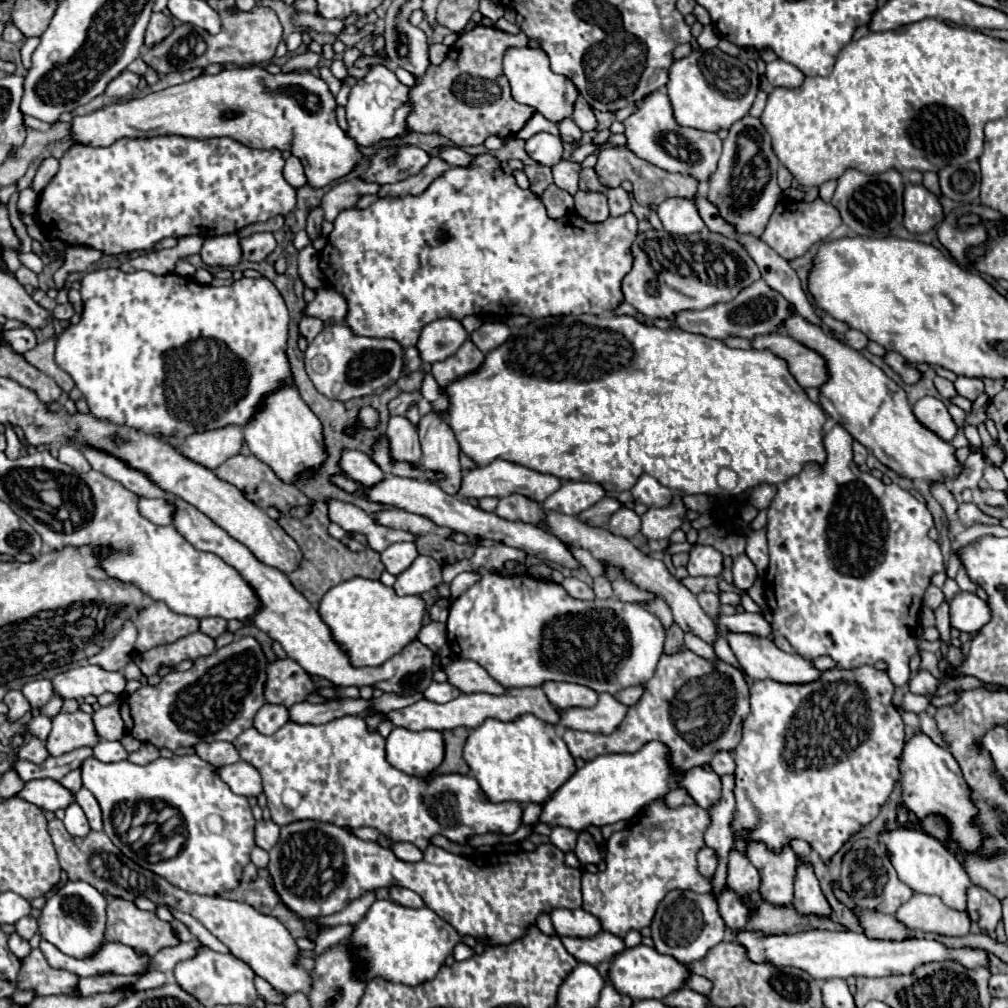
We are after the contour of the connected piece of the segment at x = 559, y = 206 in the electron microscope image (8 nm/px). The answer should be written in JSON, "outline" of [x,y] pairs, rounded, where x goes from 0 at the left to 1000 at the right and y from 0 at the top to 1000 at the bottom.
{"outline":[[[546,183],[546,185],[538,190],[538,200],[540,200],[540,204],[544,206],[544,212],[546,212],[548,216],[562,214],[562,212],[569,206],[567,194],[565,194],[562,188],[554,187],[552,183]]]}

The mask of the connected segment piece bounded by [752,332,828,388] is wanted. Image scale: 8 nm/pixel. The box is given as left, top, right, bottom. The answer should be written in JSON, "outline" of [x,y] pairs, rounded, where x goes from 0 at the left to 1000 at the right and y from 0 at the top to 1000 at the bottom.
{"outline":[[[764,329],[758,333],[746,335],[746,345],[752,347],[764,347],[772,355],[780,357],[784,371],[790,375],[790,379],[796,385],[802,383],[813,383],[821,375],[821,369],[817,365],[817,357],[813,351],[806,349],[804,345],[798,345],[784,333],[778,333],[776,329]]]}

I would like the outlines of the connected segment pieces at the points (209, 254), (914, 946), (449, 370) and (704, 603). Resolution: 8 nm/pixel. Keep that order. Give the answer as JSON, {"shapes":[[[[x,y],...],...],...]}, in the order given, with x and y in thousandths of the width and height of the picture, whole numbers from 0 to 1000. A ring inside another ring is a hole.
{"shapes":[[[[236,232],[204,236],[202,244],[198,248],[198,256],[204,264],[222,264],[222,266],[234,264],[240,258]]],[[[804,923],[792,927],[778,927],[778,929],[758,929],[756,925],[736,925],[730,927],[730,935],[738,937],[742,950],[746,954],[762,952],[770,958],[788,958],[804,968],[813,972],[823,970],[875,970],[887,966],[905,966],[909,960],[923,956],[923,954],[950,954],[956,960],[982,960],[980,944],[972,940],[940,940],[931,933],[923,933],[917,929],[897,931],[897,933],[873,933],[861,931],[849,925],[827,925],[827,923]]],[[[464,335],[450,353],[438,357],[438,359],[431,359],[429,361],[429,373],[433,375],[435,381],[440,381],[440,377],[450,377],[458,371],[468,369],[468,365],[472,365],[472,361],[476,361],[476,357],[480,357],[480,351],[468,341],[468,337]]],[[[694,587],[690,593],[692,593],[692,599],[696,601],[696,605],[702,611],[706,611],[706,613],[714,611],[714,597],[712,597],[710,589],[706,589],[706,587]]]]}

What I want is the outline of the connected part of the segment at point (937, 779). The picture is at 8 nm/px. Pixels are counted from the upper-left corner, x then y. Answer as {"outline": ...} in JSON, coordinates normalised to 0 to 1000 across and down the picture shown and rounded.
{"outline":[[[909,726],[905,732],[897,736],[895,748],[893,748],[893,780],[895,780],[895,796],[897,800],[907,806],[911,812],[921,810],[921,806],[933,806],[938,810],[944,821],[944,831],[952,837],[958,845],[970,845],[974,841],[976,829],[972,829],[972,821],[968,821],[968,802],[964,802],[964,796],[960,794],[960,780],[956,778],[956,772],[952,770],[952,760],[948,758],[946,750],[937,744],[935,740],[927,738],[923,730],[917,726]]]}

